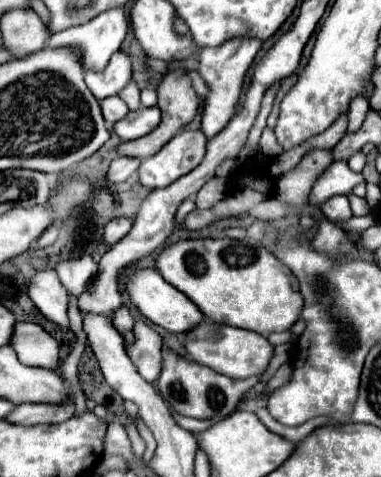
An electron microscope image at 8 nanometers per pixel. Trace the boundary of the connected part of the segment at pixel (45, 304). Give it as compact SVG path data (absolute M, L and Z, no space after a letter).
M42 270L32 278L28 296L36 308L56 326L70 328L68 320L68 294L66 288L58 282L56 270Z

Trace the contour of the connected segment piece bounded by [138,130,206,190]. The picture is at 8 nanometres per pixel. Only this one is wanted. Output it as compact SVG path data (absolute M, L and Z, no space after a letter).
M182 130L154 156L142 160L138 180L148 190L166 188L180 176L188 174L198 166L206 152L206 138L200 130Z

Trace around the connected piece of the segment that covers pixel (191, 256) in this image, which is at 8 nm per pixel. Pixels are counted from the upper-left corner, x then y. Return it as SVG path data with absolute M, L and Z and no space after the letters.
M230 238L178 240L160 250L160 254L156 256L156 270L168 284L186 294L200 308L206 320L216 324L248 328L252 332L268 336L270 332L288 330L302 312L302 294L298 292L298 282L294 274L272 252L262 246L250 246L246 242L236 242Z

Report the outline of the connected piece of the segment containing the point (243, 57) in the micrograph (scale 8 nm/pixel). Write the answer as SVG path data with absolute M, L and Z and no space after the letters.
M232 38L230 42L224 42L218 48L204 48L200 52L198 74L202 76L202 80L206 82L206 86L210 90L206 94L204 106L202 106L202 132L204 132L204 136L208 140L214 138L220 130L224 130L226 124L236 114L236 104L238 104L238 96L240 96L244 74L246 74L248 66L252 64L260 44L262 42L250 40L250 38Z

